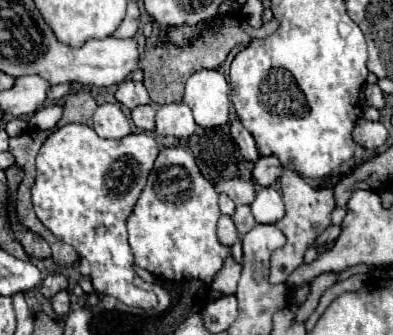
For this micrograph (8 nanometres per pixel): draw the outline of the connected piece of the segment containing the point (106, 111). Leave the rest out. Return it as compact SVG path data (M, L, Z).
M101 104L93 114L95 132L101 138L123 138L131 134L131 126L127 116L123 114L119 104Z

